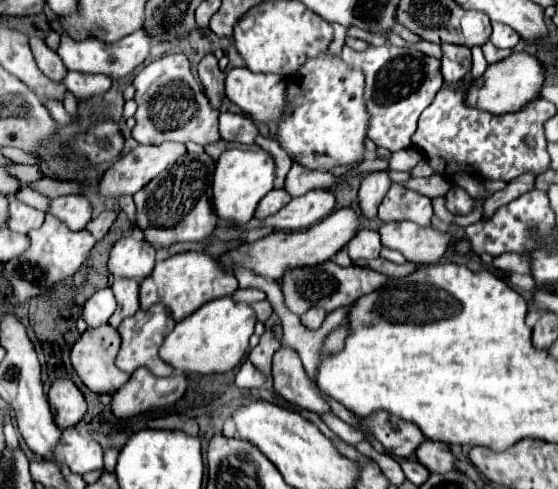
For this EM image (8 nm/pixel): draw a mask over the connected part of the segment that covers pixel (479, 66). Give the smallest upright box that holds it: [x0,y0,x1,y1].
[471,47,488,77]

